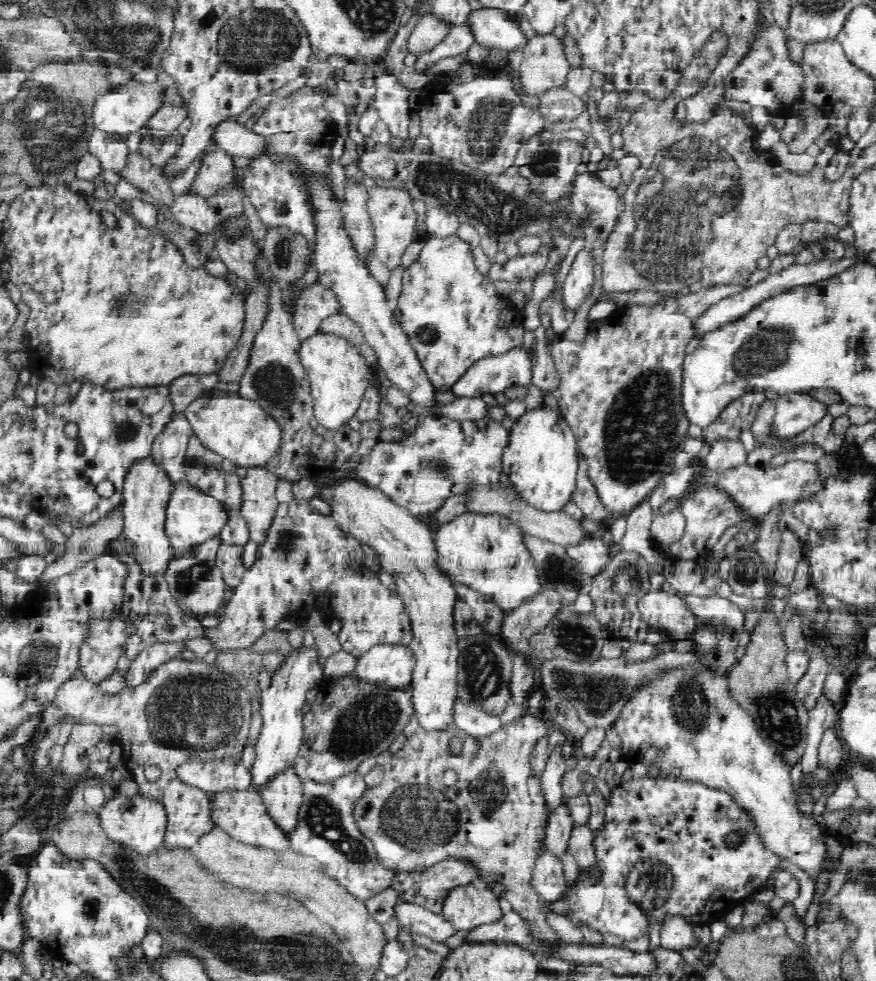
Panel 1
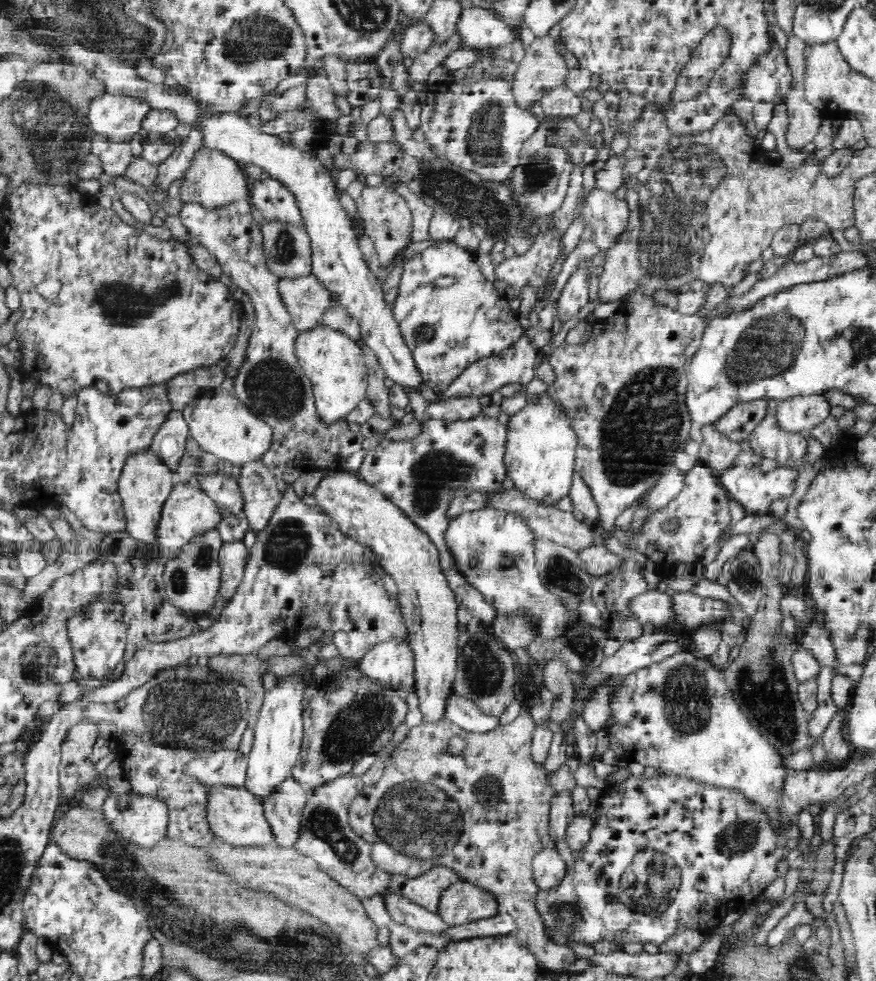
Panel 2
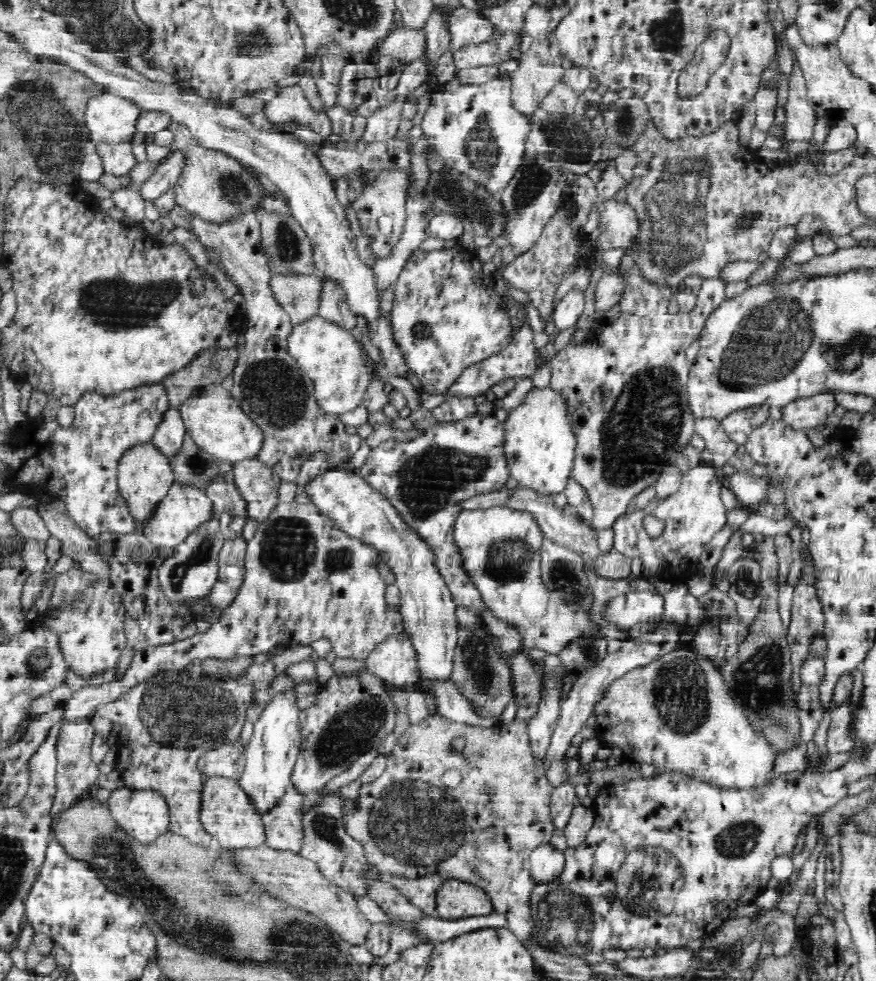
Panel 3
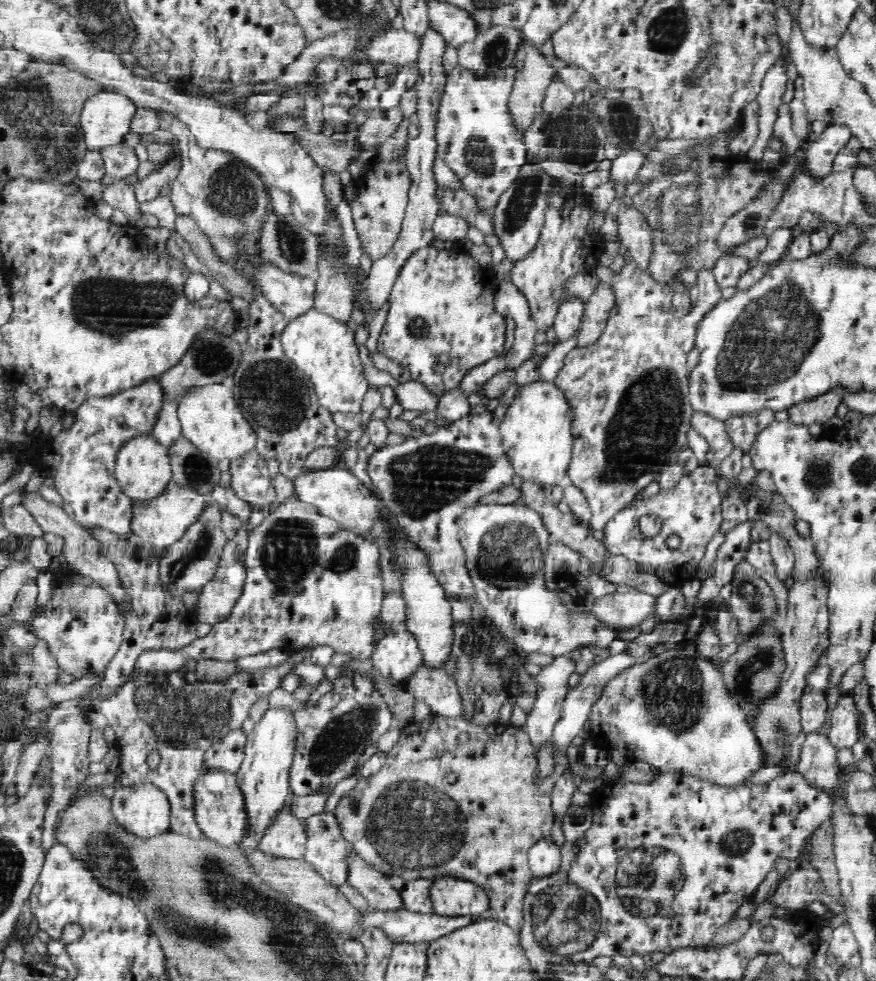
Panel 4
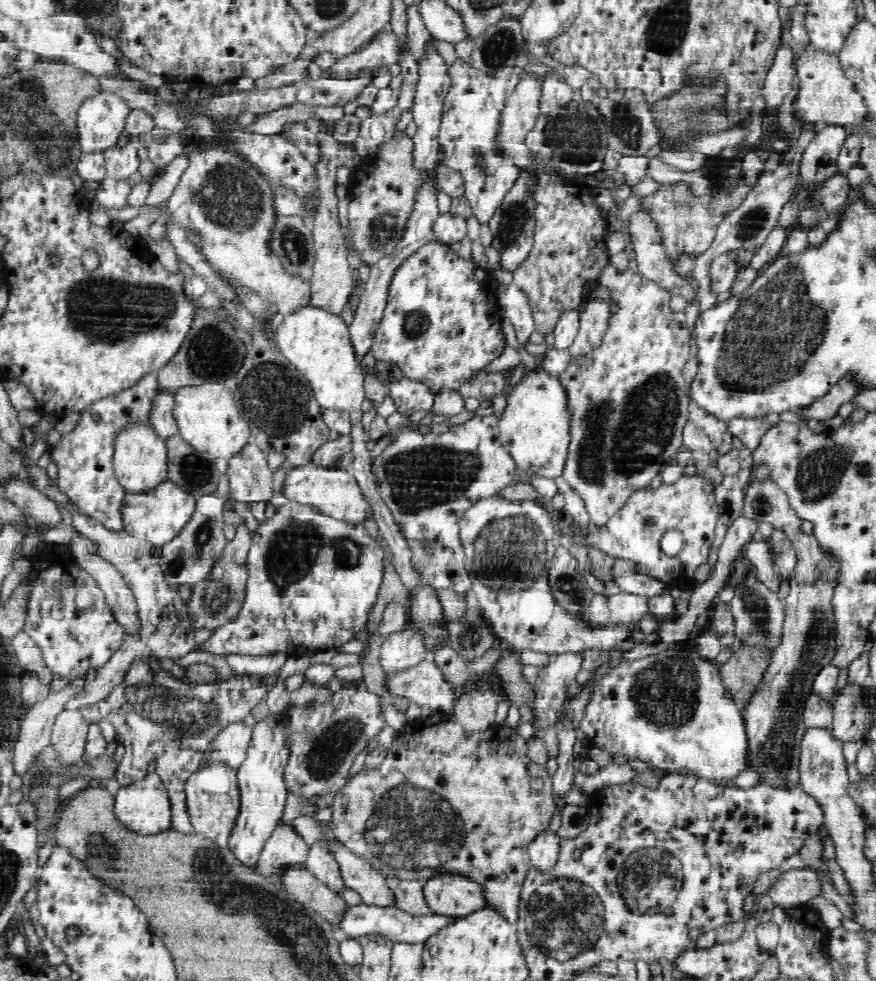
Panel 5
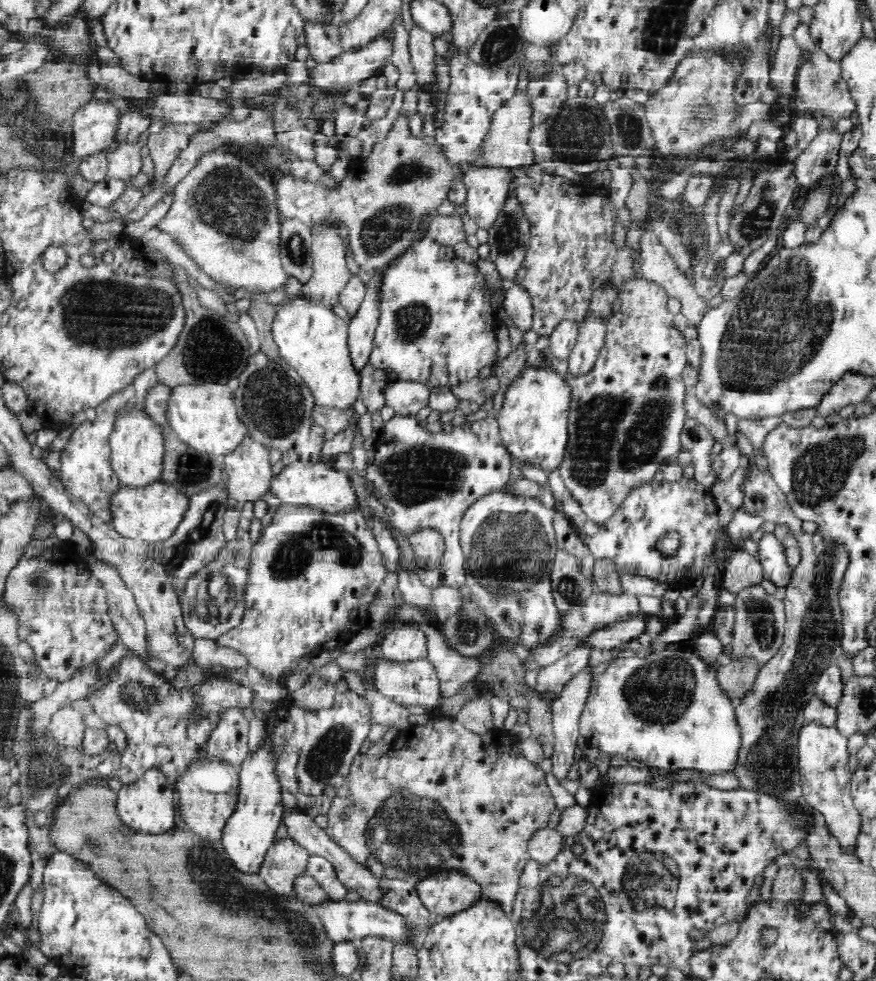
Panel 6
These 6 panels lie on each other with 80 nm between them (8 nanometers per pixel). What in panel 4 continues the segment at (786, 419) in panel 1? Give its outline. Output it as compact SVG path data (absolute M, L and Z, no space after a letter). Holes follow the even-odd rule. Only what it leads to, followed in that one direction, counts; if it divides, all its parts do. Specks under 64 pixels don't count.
M839 388L825 392L810 400L797 402L787 408L790 422L798 425L823 424L836 415L842 395L846 393Z

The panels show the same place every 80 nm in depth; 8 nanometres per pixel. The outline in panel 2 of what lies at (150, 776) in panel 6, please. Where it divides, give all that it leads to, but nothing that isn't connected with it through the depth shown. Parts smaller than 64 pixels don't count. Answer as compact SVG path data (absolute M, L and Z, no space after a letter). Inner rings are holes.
M111 792L101 810L104 813L105 823L108 824L112 833L140 849L155 848L160 840L167 837L169 824L167 804L156 798L134 793L121 795Z

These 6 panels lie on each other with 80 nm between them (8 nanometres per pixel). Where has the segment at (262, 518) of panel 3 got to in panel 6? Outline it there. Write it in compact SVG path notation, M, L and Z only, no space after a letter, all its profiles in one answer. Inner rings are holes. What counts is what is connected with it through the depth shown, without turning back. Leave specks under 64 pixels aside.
M246 436L236 451L224 458L228 481L226 490L240 506L262 500L270 491L273 473L269 451Z

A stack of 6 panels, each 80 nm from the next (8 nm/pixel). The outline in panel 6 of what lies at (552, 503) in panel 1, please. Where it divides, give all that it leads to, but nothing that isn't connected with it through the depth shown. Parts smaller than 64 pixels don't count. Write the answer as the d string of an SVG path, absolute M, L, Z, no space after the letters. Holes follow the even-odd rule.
M532 367L521 372L505 392L502 407L494 413L504 447L512 457L546 473L559 468L569 442L571 391L564 381L564 375L552 367Z

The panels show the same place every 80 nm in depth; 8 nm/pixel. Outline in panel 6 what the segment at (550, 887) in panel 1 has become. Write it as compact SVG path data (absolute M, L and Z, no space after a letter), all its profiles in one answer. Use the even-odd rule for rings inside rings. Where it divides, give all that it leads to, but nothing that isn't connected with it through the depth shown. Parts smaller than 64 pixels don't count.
M547 827L537 831L527 847L530 859L538 865L550 865L562 850L563 839L556 829Z

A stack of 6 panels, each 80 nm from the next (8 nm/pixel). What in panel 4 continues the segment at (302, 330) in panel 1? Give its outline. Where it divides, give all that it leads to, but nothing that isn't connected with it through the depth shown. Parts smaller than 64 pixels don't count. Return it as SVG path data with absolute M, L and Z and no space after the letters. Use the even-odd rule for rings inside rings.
M262 258L260 268L256 268L255 272L247 272L247 280L255 280L260 284L268 301L272 302L273 306L278 308L289 320L300 318L315 309L316 280L311 277L282 272Z

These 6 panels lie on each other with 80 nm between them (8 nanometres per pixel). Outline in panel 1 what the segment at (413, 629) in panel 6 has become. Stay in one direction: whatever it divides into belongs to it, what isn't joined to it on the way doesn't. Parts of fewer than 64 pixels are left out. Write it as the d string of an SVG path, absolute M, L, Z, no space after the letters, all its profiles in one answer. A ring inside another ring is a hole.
M379 644L357 658L352 673L369 685L408 689L414 666L415 657L409 647Z

